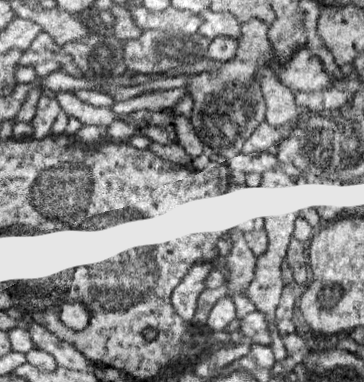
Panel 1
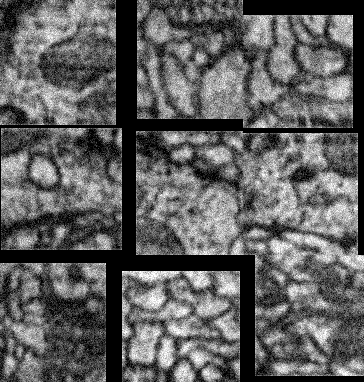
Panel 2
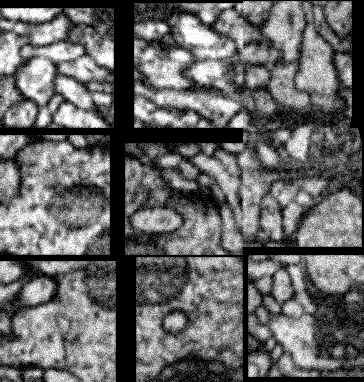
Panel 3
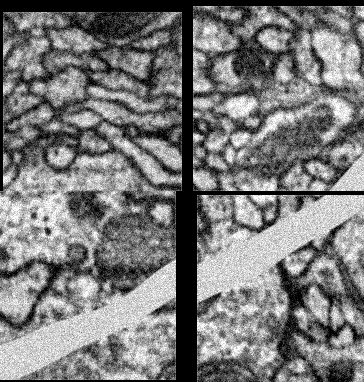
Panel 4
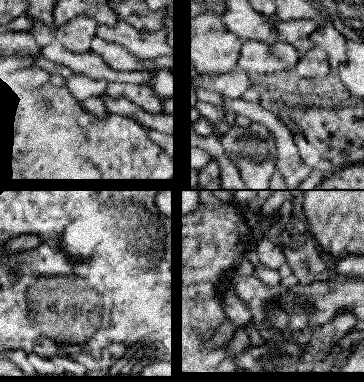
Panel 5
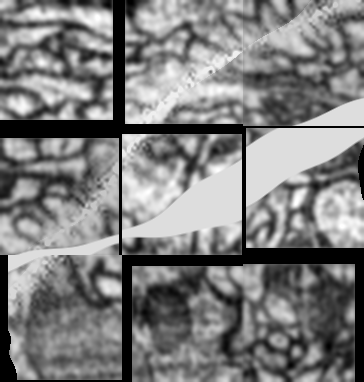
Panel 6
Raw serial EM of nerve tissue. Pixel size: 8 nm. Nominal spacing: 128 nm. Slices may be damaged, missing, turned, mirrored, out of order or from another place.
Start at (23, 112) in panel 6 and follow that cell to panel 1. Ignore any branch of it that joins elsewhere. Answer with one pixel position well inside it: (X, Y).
(0, 81)

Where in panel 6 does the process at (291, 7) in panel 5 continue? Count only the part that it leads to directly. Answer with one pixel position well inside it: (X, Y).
(244, 33)

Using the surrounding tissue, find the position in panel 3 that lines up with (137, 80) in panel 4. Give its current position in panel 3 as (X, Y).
(150, 74)

